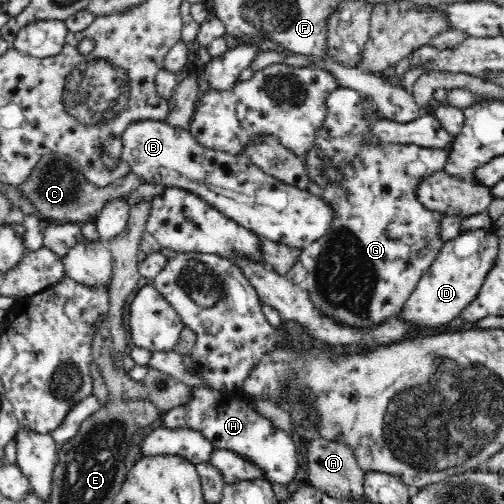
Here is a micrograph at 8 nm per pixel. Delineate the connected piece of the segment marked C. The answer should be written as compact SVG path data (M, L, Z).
M52 153L42 156L40 161L36 162L36 166L32 168L32 172L20 182L19 186L7 183L3 183L3 185L11 185L13 188L19 189L21 197L29 200L35 215L55 219L57 222L81 224L93 220L100 212L100 208L104 206L104 202L109 202L112 198L120 198L120 196L122 198L130 196L142 183L144 183L143 178L130 171L111 185L94 186L82 174L78 161L66 154Z

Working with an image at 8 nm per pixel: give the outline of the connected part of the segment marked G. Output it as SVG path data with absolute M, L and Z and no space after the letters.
M344 87L337 88L327 96L326 120L304 159L309 178L307 191L323 198L333 208L335 217L328 232L303 247L299 256L300 263L307 271L303 287L316 308L354 328L376 326L388 316L401 312L417 281L430 269L436 254L440 252L443 245L438 237L440 213L421 205L414 195L414 188L424 176L443 170L454 140L454 136L451 136L450 146L446 148L366 143L367 135L376 121L364 119L362 97L359 91Z

